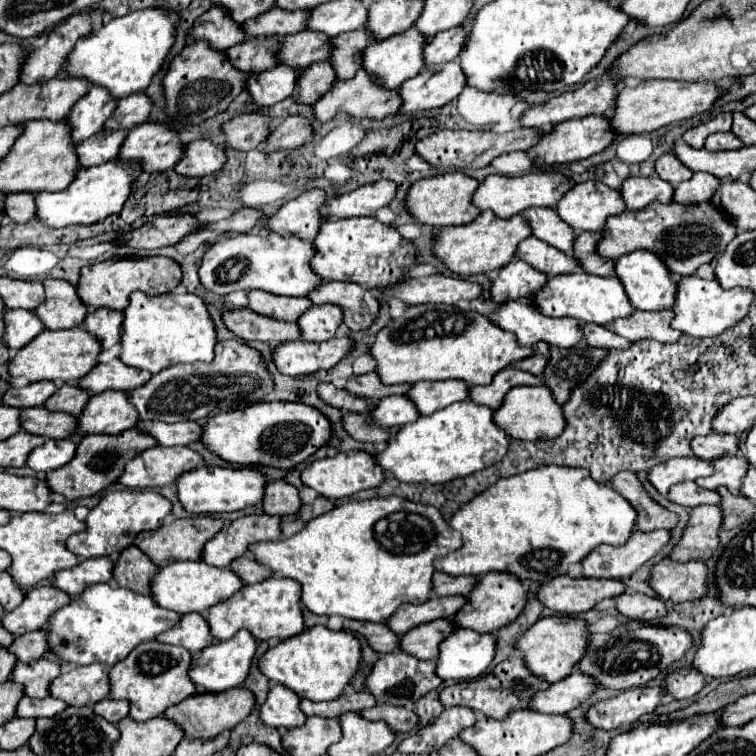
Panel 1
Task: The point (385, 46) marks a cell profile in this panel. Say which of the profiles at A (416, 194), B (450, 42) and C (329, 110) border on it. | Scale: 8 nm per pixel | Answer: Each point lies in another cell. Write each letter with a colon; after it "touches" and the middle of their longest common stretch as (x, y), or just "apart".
A: apart
B: touches (421, 53)
C: touches (375, 81)

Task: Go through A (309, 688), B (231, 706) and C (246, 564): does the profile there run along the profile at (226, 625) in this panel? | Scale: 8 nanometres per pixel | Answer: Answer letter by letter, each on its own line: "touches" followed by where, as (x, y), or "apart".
A: touches (293, 636)
B: apart
C: touches (261, 581)

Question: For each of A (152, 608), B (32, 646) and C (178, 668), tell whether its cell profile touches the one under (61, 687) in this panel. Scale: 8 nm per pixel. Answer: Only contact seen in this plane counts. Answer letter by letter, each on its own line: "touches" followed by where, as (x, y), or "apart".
A: touches (96, 662)
B: apart
C: touches (109, 680)

